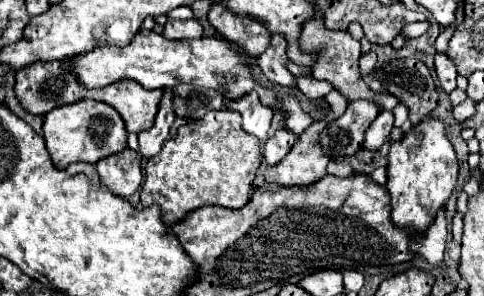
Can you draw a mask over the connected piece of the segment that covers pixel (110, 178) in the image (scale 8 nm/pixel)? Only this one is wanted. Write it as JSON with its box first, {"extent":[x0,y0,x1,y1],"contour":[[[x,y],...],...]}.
{"extent":[96,148,142,198],"contour":[[[130,148],[102,158],[96,164],[96,170],[100,174],[100,182],[120,198],[130,198],[142,184],[142,160],[140,154]]]}

